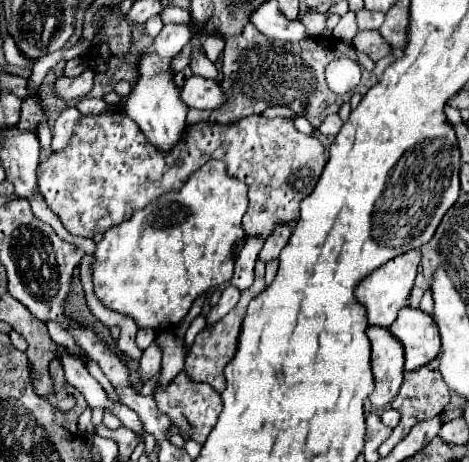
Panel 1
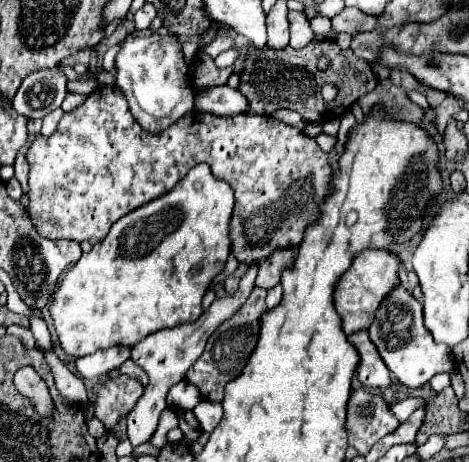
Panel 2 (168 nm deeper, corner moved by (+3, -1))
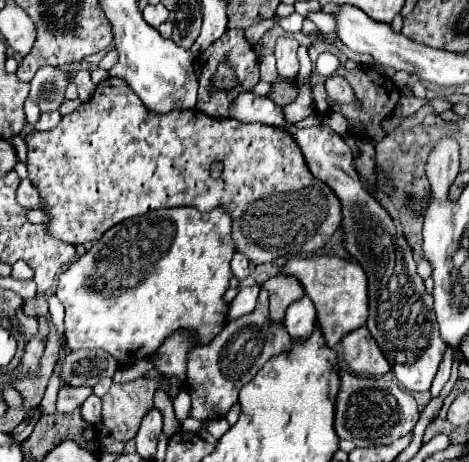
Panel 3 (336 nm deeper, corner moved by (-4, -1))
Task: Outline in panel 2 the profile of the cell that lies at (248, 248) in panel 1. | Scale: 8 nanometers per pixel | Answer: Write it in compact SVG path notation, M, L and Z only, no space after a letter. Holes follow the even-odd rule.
M253 262L245 276L239 280L239 290L233 294L233 296L225 296L221 300L215 300L211 304L211 308L199 318L195 320L193 324L179 324L175 328L169 328L169 330L161 330L161 332L153 332L149 334L145 340L141 340L139 344L135 344L131 348L131 358L135 360L135 364L139 364L147 376L149 376L149 384L143 392L143 396L139 398L139 402L135 404L135 408L131 410L131 414L127 416L127 434L129 434L129 440L133 446L139 446L139 444L145 444L151 434L155 432L157 428L157 420L159 420L159 414L165 410L167 402L167 392L173 384L181 382L185 378L185 372L193 366L193 362L201 356L201 352L205 350L205 344L207 344L207 338L211 336L211 332L217 328L217 324L221 324L221 320L227 320L229 316L233 316L237 312L237 308L245 302L245 298L251 294L253 286L255 286L255 276L257 276L257 262Z

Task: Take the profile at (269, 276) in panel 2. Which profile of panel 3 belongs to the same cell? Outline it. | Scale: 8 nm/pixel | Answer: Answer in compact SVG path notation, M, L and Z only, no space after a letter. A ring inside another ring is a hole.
M274 276L264 284L264 288L270 292L270 320L274 324L282 324L286 308L304 296L300 282L292 276Z

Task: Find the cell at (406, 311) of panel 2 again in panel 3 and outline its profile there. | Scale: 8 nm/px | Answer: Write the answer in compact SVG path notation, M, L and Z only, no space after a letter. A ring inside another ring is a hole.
M242 92L230 106L230 116L246 124L258 122L264 126L284 128L298 142L302 156L308 164L312 176L322 180L332 188L342 204L342 246L356 258L368 276L368 330L382 354L390 358L392 370L400 384L410 392L426 392L438 372L442 352L446 342L440 338L440 328L434 314L434 300L424 288L424 280L416 272L416 262L412 256L412 246L406 242L404 234L398 232L392 216L378 204L378 200L360 182L354 168L354 154L348 144L326 126L316 128L296 128L288 124L280 106L270 98L256 96L252 92Z

